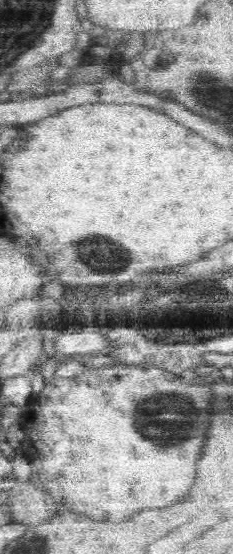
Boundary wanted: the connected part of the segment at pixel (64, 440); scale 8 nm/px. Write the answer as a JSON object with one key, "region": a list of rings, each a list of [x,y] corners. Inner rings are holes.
{"region":[[[113,364],[113,366],[103,366],[103,368],[87,369],[77,377],[57,377],[53,376],[51,381],[35,395],[27,404],[27,407],[20,412],[20,424],[25,430],[25,440],[22,448],[25,450],[25,456],[29,456],[33,471],[37,472],[37,478],[41,486],[47,488],[49,494],[55,496],[58,504],[67,504],[73,512],[81,512],[85,515],[91,514],[97,520],[123,520],[125,516],[131,516],[133,512],[141,508],[161,508],[169,506],[181,496],[189,492],[189,488],[195,482],[195,464],[203,456],[203,448],[207,444],[207,430],[211,426],[211,416],[213,416],[213,406],[215,406],[215,396],[211,386],[195,386],[195,384],[185,384],[179,376],[171,374],[169,370],[161,368],[161,365],[149,364],[141,366],[139,364]]]}

